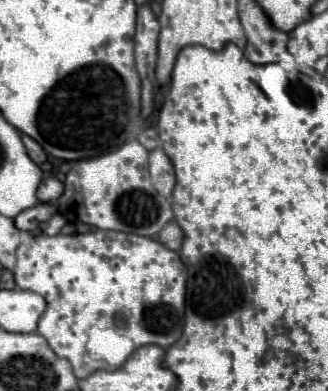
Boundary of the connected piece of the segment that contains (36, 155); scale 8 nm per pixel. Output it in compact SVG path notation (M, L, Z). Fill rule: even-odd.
M21 134L21 138L23 138L23 144L25 144L25 148L27 148L27 154L31 156L31 160L35 162L35 164L43 164L45 160L47 160L47 154L45 154L45 150L33 140L33 138L29 138L27 134Z

